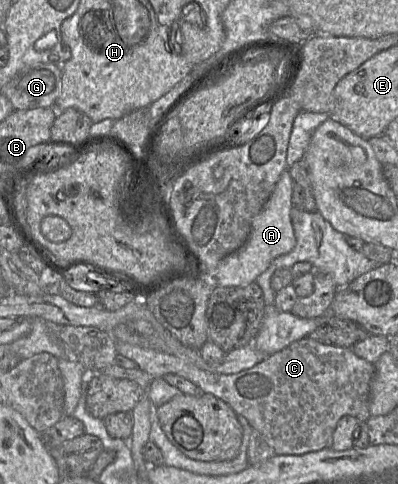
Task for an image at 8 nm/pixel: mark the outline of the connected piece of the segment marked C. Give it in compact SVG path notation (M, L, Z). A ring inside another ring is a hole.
M303 338L266 357L250 369L236 374L217 374L199 369L173 355L153 349L116 342L118 354L134 361L153 378L175 374L190 380L202 393L209 393L227 403L237 415L247 419L250 426L274 450L276 455L302 455L330 448L334 430L343 416L353 416L365 422L370 417L369 391L375 372L374 364L355 355L352 349L323 344Z

